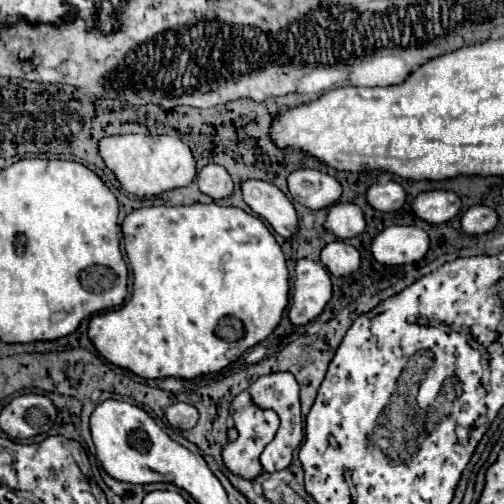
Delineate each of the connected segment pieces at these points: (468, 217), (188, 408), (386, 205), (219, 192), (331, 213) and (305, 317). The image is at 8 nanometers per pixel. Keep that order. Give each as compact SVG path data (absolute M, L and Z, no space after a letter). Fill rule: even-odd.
M472 206L464 212L460 222L466 234L486 234L496 228L498 214L488 206Z
M177 402L166 408L166 420L180 430L190 430L199 419L199 413L194 406L186 402Z
M398 182L374 184L368 190L368 204L380 212L394 212L406 204L406 192Z
M208 164L198 172L198 186L212 198L228 198L234 192L232 176L224 166L218 164Z
M334 204L328 208L328 218L324 224L338 238L354 238L366 230L366 218L356 204Z
M298 260L296 276L294 276L294 292L292 306L288 310L292 324L308 324L332 298L332 282L330 274L320 262L314 260Z

